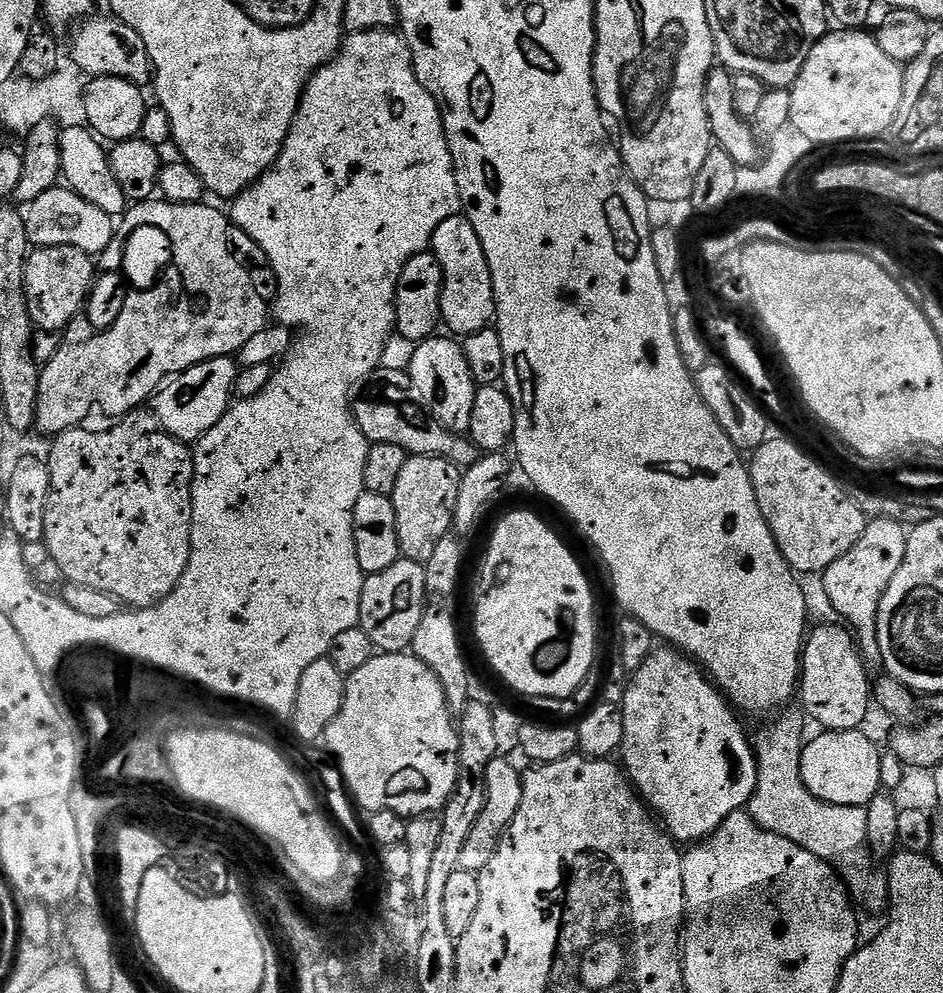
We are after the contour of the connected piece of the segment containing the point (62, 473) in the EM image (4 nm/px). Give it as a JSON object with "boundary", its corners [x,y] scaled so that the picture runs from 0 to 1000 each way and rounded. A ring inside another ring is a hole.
{"boundary":[[[145,413],[136,416],[120,431],[111,435],[97,435],[93,429],[75,431],[63,436],[54,444],[55,452],[49,458],[49,466],[53,473],[53,506],[49,510],[49,534],[47,549],[51,552],[54,567],[69,580],[72,588],[86,588],[100,594],[108,594],[121,598],[128,609],[139,610],[144,614],[156,614],[162,608],[174,604],[189,590],[193,578],[197,574],[197,566],[201,562],[201,538],[204,537],[204,482],[206,481],[206,455],[194,443],[187,443],[180,436],[173,434],[170,422],[164,414]]]}

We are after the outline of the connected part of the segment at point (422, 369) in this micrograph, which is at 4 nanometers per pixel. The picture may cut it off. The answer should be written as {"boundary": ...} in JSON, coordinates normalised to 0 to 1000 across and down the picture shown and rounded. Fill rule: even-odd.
{"boundary":[[[463,336],[455,342],[444,343],[438,350],[441,351],[437,354],[437,364],[431,367],[431,374],[440,402],[449,408],[455,419],[473,429],[473,433],[495,436],[507,388],[491,345],[478,337]]]}

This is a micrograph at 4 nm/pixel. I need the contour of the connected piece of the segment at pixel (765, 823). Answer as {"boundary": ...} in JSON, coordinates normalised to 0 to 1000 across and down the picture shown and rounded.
{"boundary":[[[838,717],[827,722],[802,743],[800,755],[803,759],[804,788],[792,817],[806,834],[836,844],[882,871],[907,909],[918,910],[925,921],[938,923],[945,914],[943,886],[941,879],[928,872],[928,865],[922,856],[919,815],[876,809],[855,794],[848,779],[855,727],[852,720],[846,719]]]}

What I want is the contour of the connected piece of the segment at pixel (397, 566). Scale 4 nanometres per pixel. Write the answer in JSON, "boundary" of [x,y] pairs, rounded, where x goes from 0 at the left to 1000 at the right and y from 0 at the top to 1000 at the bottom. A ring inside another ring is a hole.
{"boundary":[[[427,562],[420,564],[418,570],[396,580],[387,580],[380,631],[392,638],[396,654],[404,658],[436,654],[439,637],[443,635],[443,626],[448,626],[455,600],[450,569]]]}

